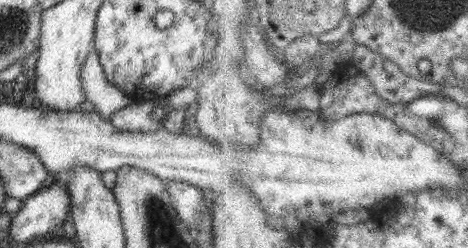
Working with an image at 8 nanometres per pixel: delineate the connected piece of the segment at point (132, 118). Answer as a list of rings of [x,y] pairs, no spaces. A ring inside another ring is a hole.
[[[160,98],[154,102],[133,102],[132,104],[116,111],[110,117],[110,123],[120,131],[129,132],[151,132],[158,128],[157,121],[152,119],[152,110],[156,107],[162,107],[168,113],[172,111],[166,98]]]

